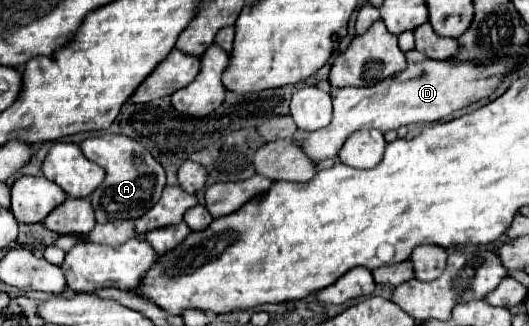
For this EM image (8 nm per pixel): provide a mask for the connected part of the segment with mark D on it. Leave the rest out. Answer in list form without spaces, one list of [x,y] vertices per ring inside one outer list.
[[[412,50],[406,54],[408,66],[392,78],[386,78],[374,86],[366,88],[342,88],[334,94],[334,118],[330,126],[316,130],[312,134],[300,132],[298,142],[304,152],[314,160],[334,158],[344,140],[364,128],[376,128],[380,132],[398,130],[400,126],[418,122],[436,122],[452,112],[466,108],[482,98],[488,98],[508,74],[504,74],[504,62],[494,62],[480,66],[474,62],[452,62],[452,60],[430,60],[428,56]]]

